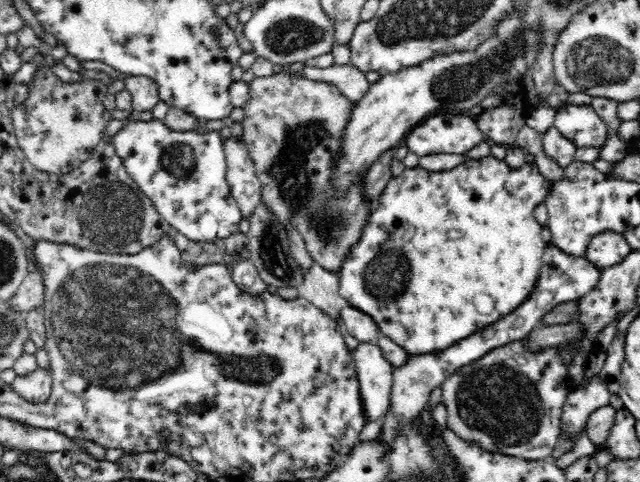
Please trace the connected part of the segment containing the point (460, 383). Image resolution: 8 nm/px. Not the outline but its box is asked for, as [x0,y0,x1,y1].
[441,335,575,460]

